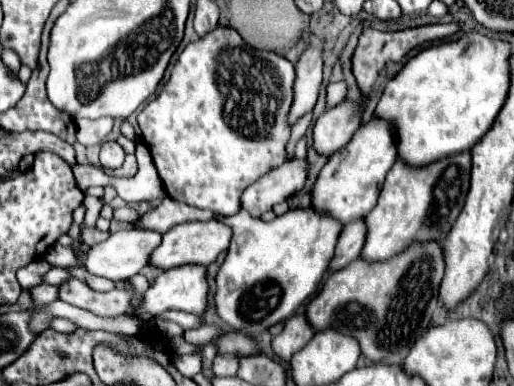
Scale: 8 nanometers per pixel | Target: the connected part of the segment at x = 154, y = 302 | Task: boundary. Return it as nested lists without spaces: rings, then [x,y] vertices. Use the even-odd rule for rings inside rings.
[[[181,265],[181,267],[173,267],[163,271],[155,283],[147,289],[147,293],[143,295],[143,305],[141,311],[143,313],[151,313],[153,317],[175,309],[175,311],[187,311],[187,313],[195,313],[201,319],[201,325],[205,323],[205,311],[207,311],[207,295],[209,295],[209,283],[207,283],[207,267],[205,265]]]

